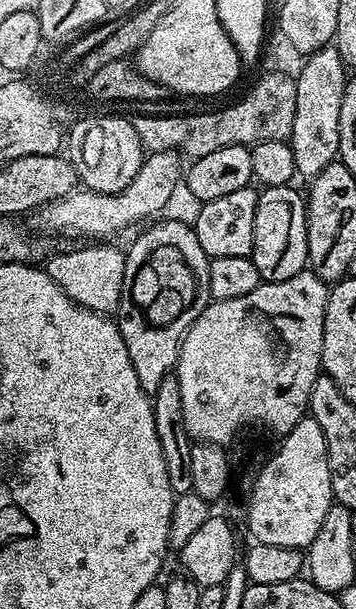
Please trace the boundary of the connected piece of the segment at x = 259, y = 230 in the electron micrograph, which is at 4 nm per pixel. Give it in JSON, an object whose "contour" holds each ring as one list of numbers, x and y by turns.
{"contour":[[296,186,266,187,257,196,255,205,255,241,252,261,266,283,287,281,295,273,306,270,309,262,307,249,306,196,296,191]]}

